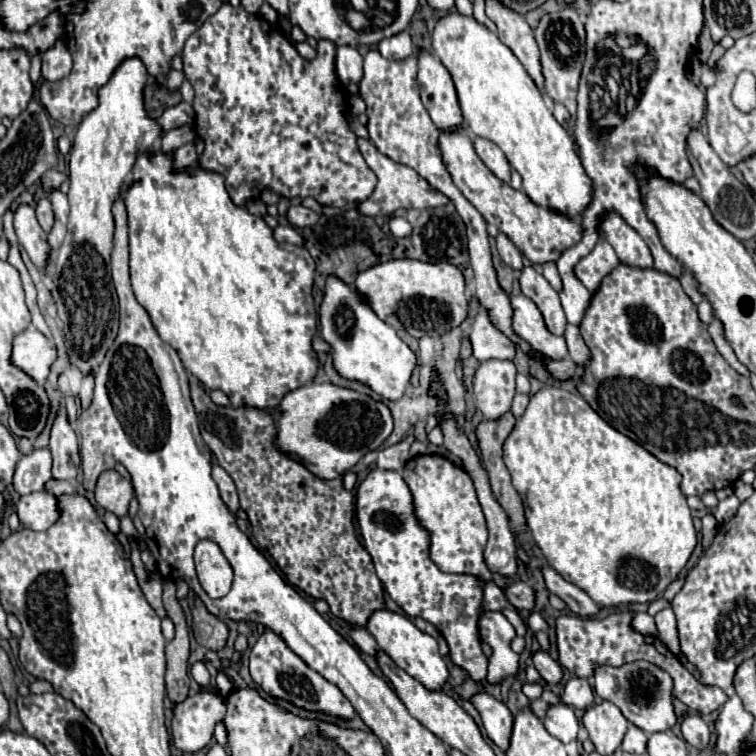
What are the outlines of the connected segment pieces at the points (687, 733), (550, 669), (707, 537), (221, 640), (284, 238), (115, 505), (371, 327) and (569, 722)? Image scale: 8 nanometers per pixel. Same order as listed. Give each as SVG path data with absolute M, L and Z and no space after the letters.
M684 714L682 724L680 724L682 736L688 744L692 744L694 748L702 750L708 746L710 740L710 730L706 726L706 722L698 716L698 714Z
M542 650L534 652L532 662L534 662L536 670L540 672L540 676L542 676L548 684L558 684L558 682L562 680L562 668L560 668L560 664L558 664L556 660L552 660L546 652L542 652Z
M707 514L702 518L702 547L703 551L706 551L712 544L714 537L718 532L718 522L712 514Z
M196 598L192 604L192 618L194 618L192 632L194 632L194 638L200 646L214 650L214 652L218 652L226 646L226 638L228 638L226 624L222 620L214 618L206 610L206 606L202 606L200 598Z
M276 226L274 228L274 238L278 242L288 242L288 244L302 244L302 236L296 232L292 226Z
M108 470L98 478L94 494L98 506L102 506L104 510L116 514L118 518L124 518L128 514L128 504L132 500L132 486L116 470Z
M328 278L326 294L320 304L320 332L332 348L332 366L346 380L358 380L380 394L384 400L396 402L402 398L412 370L416 368L416 354L398 338L396 330L382 322L364 302L364 298L338 278Z
M558 702L548 708L546 718L544 718L544 726L552 736L562 740L564 744L576 740L578 720L576 720L576 714L572 712L572 708L566 706L564 702Z

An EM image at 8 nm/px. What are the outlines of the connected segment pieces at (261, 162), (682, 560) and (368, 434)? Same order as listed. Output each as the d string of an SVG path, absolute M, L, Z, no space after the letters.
M222 4L222 8L210 16L184 44L182 50L182 60L184 60L184 74L186 80L194 86L196 90L196 98L194 98L194 110L196 110L196 134L204 140L204 154L198 158L200 166L204 170L212 170L224 176L226 180L226 190L230 194L230 198L234 200L234 204L244 206L248 200L254 200L260 196L262 190L270 188L276 194L284 196L284 198L306 198L312 196L314 200L318 200L322 206L334 206L334 208L342 208L346 204L354 204L354 202L364 202L370 198L370 194L376 188L376 174L368 168L368 164L364 162L362 154L358 152L356 146L356 134L348 128L346 122L346 94L340 88L338 78L334 78L334 44L332 42L318 42L318 56L312 62L306 62L300 58L300 54L296 52L296 48L270 24L266 22L260 14L248 14L242 6L232 8L230 4Z
M542 388L540 392L530 396L530 404L528 404L524 416L516 420L514 430L506 438L504 464L510 470L512 484L524 502L528 530L534 542L538 544L538 548L542 550L544 558L548 560L548 566L554 568L564 580L582 588L600 606L614 608L620 604L636 604L636 602L644 604L644 602L652 602L652 600L660 598L660 594L666 590L666 586L678 578L680 570L686 566L688 558L692 556L692 550L696 546L696 528L692 524L692 514L686 504L686 496L680 492L680 474L672 466L660 462L656 456L646 452L642 446L638 446L636 442L632 442L630 438L626 438L624 434L614 430L612 426L608 426L606 422L602 422L602 418L598 418L598 414L594 414L594 410L590 410L590 406L586 406L586 402L580 394L572 394L562 388Z
M306 384L288 392L280 404L274 446L296 456L314 476L334 480L348 472L366 452L378 450L392 432L392 416L384 402L334 384Z

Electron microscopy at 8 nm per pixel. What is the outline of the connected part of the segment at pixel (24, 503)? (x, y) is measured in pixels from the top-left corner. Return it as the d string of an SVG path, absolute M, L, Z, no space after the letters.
M46 490L20 496L16 512L20 522L30 530L48 530L62 514L58 498Z

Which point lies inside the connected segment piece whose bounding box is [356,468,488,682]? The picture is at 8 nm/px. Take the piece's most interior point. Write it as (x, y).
(399, 547)

